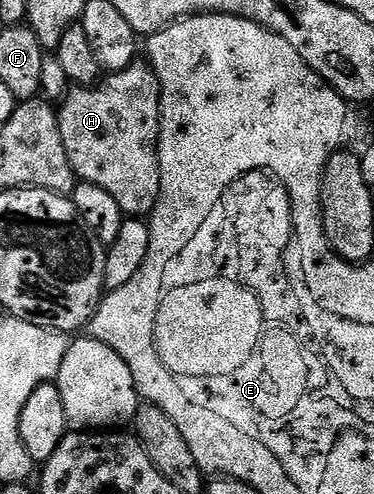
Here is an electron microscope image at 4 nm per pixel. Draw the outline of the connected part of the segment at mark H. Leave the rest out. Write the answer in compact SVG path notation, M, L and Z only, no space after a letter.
M139 60L134 64L127 66L124 70L117 70L108 73L106 77L95 83L93 86L81 86L71 88L67 94L67 99L63 102L63 107L58 107L59 127L61 128L61 140L65 144L65 152L69 156L69 164L73 168L76 179L97 184L97 188L105 188L117 204L121 204L124 215L127 216L147 216L154 210L159 193L161 192L161 172L159 171L159 81L154 70L146 61Z

